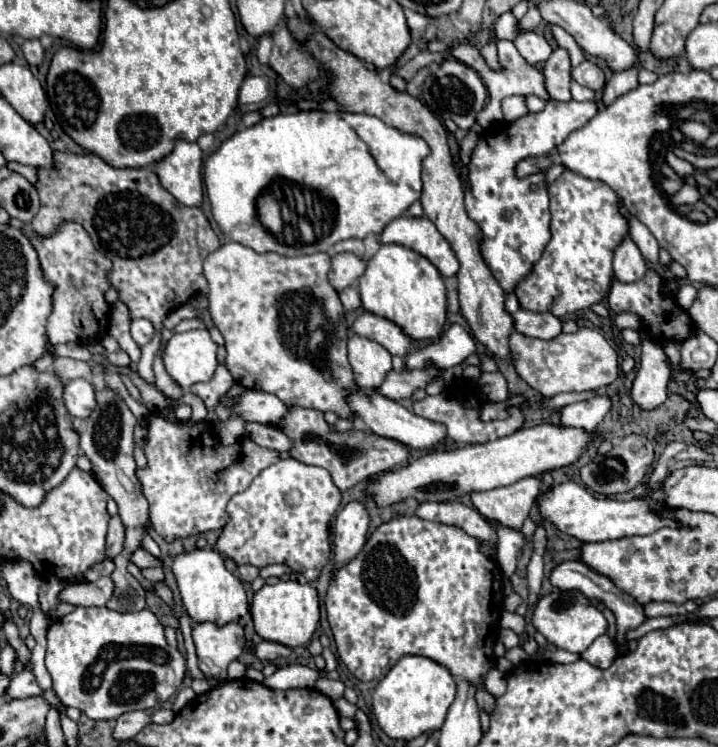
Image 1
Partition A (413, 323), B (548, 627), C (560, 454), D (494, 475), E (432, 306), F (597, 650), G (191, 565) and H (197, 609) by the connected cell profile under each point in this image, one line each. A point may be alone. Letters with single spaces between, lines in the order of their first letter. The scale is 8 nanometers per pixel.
A E
B
C D
F
G H

